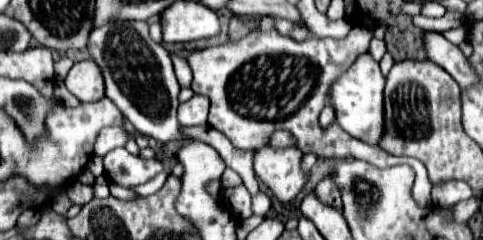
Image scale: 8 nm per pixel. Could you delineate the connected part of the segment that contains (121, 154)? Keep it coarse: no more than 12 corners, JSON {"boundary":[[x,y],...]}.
{"boundary":[[124,147],[106,153],[104,169],[126,189],[150,181],[160,159],[134,157]]}

